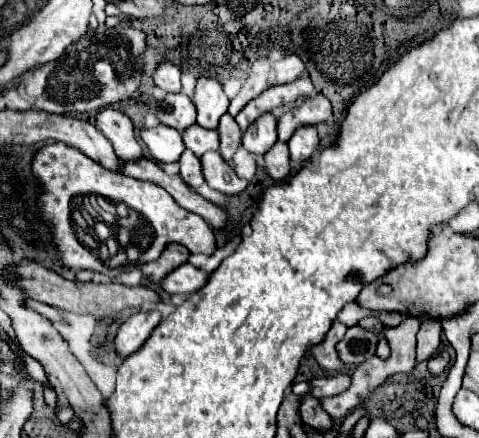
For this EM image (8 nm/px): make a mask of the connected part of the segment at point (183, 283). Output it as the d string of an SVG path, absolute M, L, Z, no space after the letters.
M183 263L181 267L177 267L175 271L171 271L163 281L161 287L167 293L197 293L209 279L209 273L191 265L191 263Z

